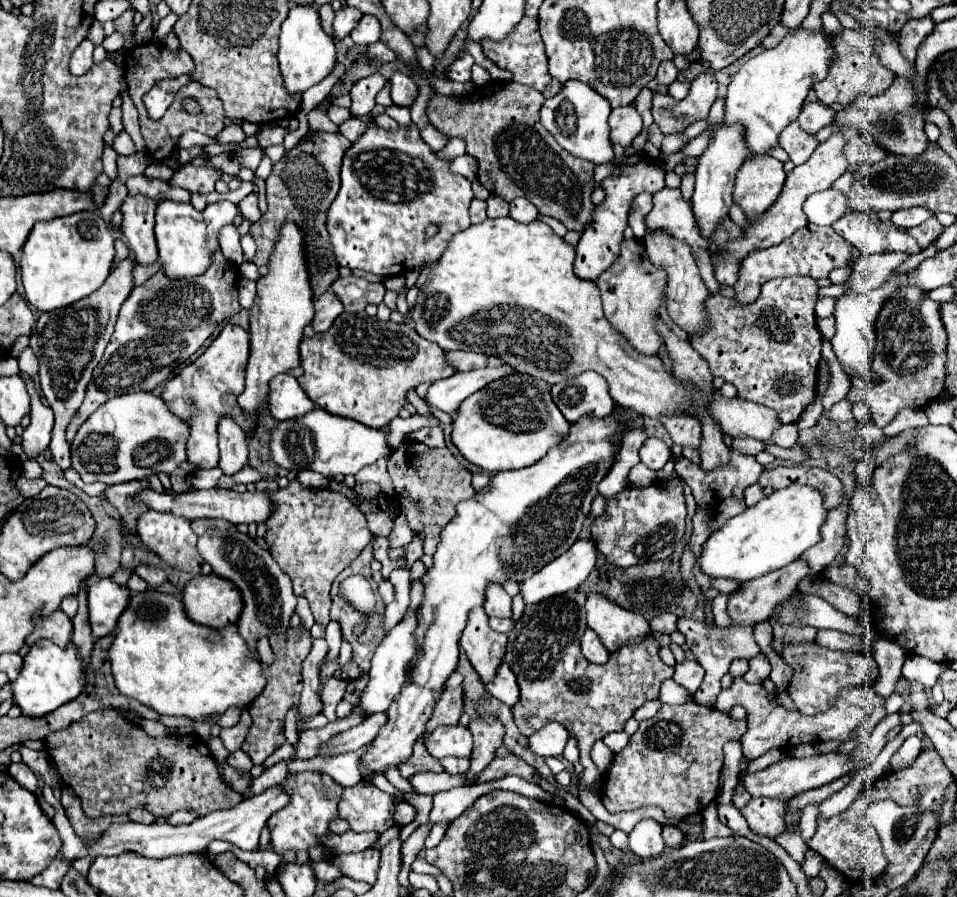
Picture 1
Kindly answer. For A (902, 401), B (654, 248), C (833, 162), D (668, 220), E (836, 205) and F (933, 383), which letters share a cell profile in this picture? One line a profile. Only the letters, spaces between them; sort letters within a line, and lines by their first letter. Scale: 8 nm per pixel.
A F
B
C
D
E

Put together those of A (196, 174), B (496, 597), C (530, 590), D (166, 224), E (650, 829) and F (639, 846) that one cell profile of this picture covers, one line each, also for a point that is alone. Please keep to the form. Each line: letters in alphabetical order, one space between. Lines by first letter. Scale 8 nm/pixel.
A
B
C
D
E F

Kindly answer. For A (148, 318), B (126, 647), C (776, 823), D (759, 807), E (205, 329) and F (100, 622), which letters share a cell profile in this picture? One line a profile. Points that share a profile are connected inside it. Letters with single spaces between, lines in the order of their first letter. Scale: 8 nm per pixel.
A E
B
C D
F

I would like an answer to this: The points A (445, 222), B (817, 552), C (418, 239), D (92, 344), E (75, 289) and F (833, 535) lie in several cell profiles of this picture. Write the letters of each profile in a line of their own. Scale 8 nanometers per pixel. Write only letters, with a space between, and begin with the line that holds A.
A C
B F
D
E

